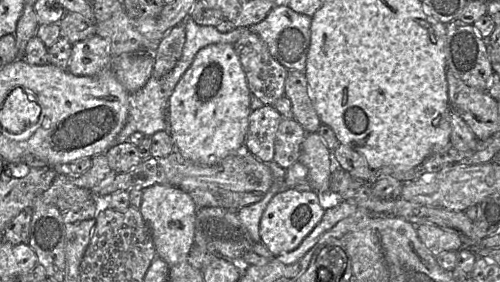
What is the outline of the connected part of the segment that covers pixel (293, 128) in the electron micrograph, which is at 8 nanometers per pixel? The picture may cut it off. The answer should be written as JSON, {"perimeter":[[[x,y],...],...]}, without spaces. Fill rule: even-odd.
{"perimeter":[[[282,118],[276,133],[273,160],[285,170],[291,167],[299,160],[306,134],[295,118]]]}

